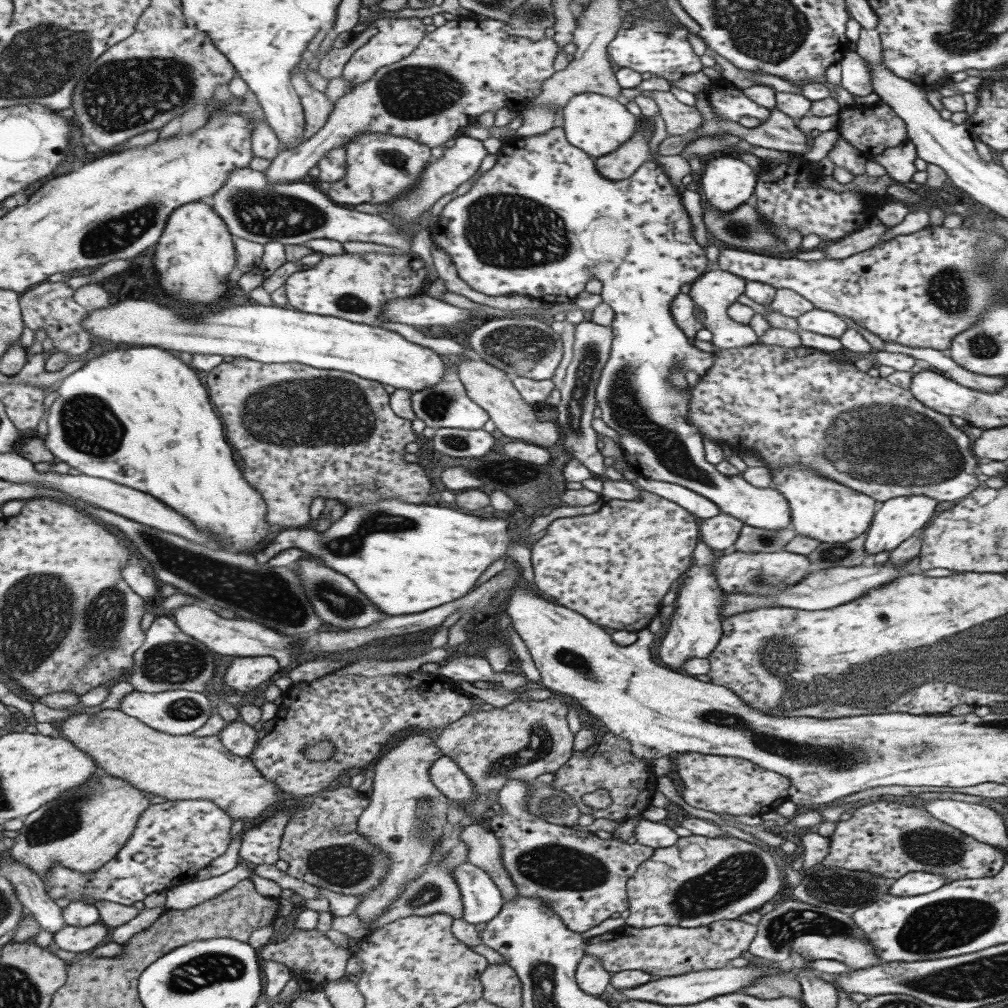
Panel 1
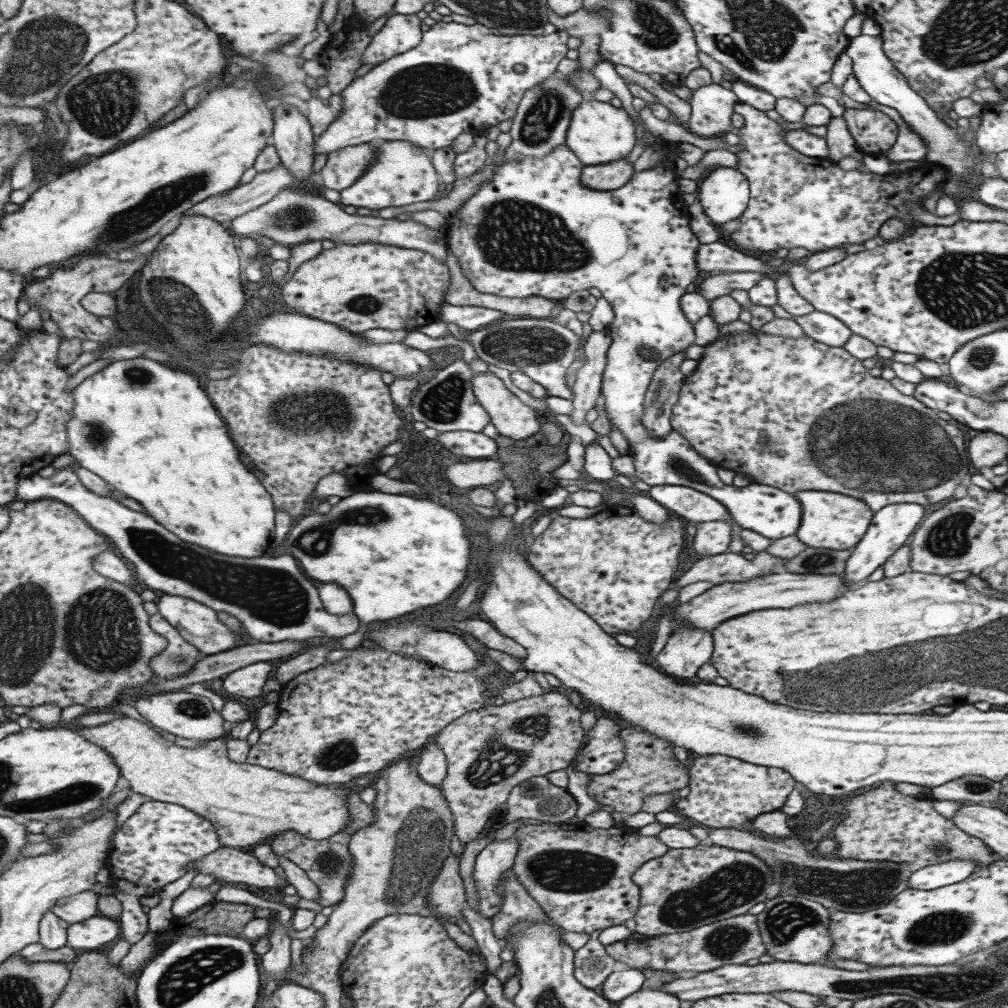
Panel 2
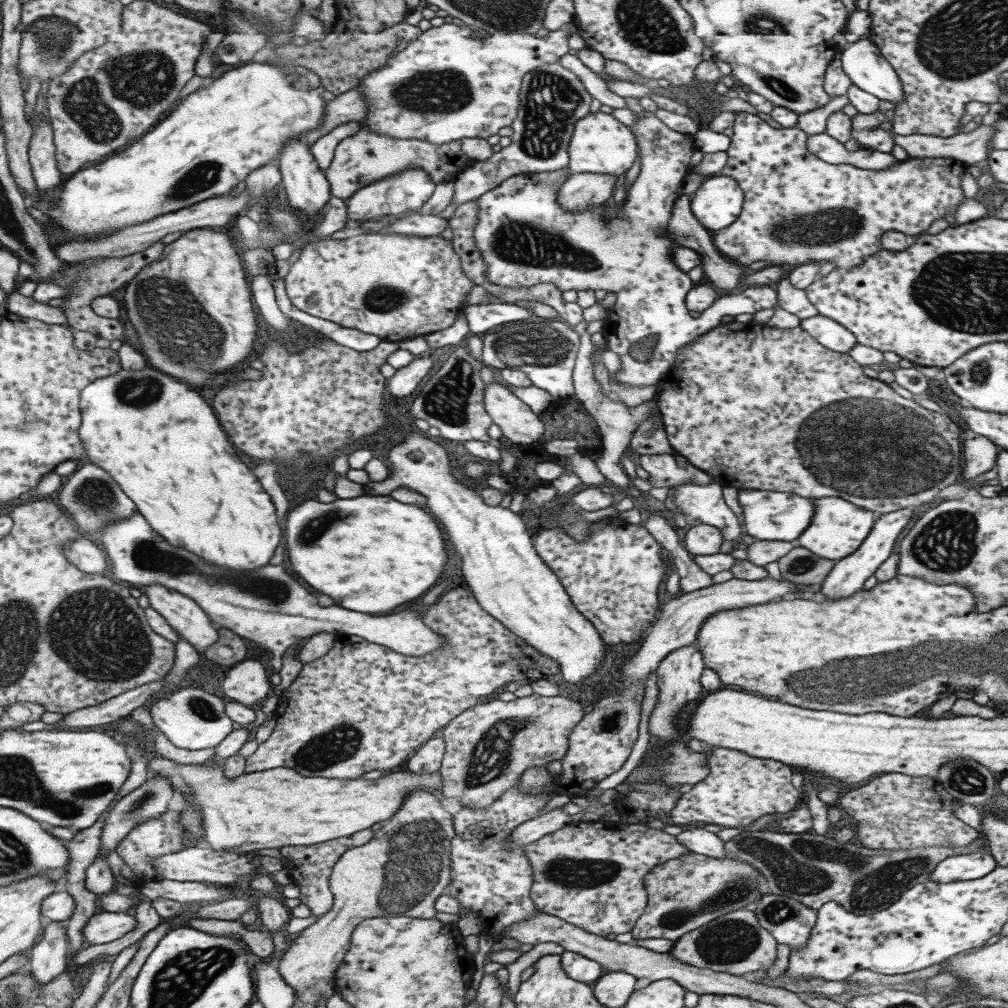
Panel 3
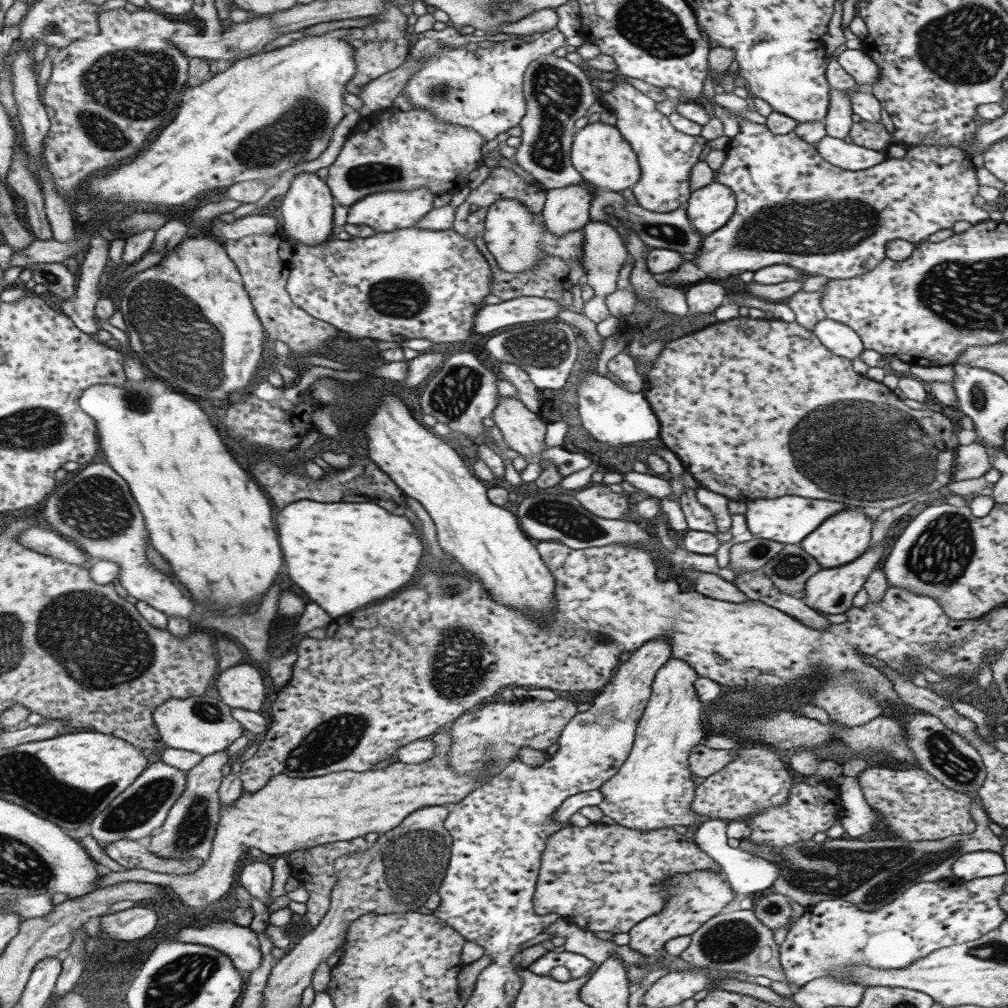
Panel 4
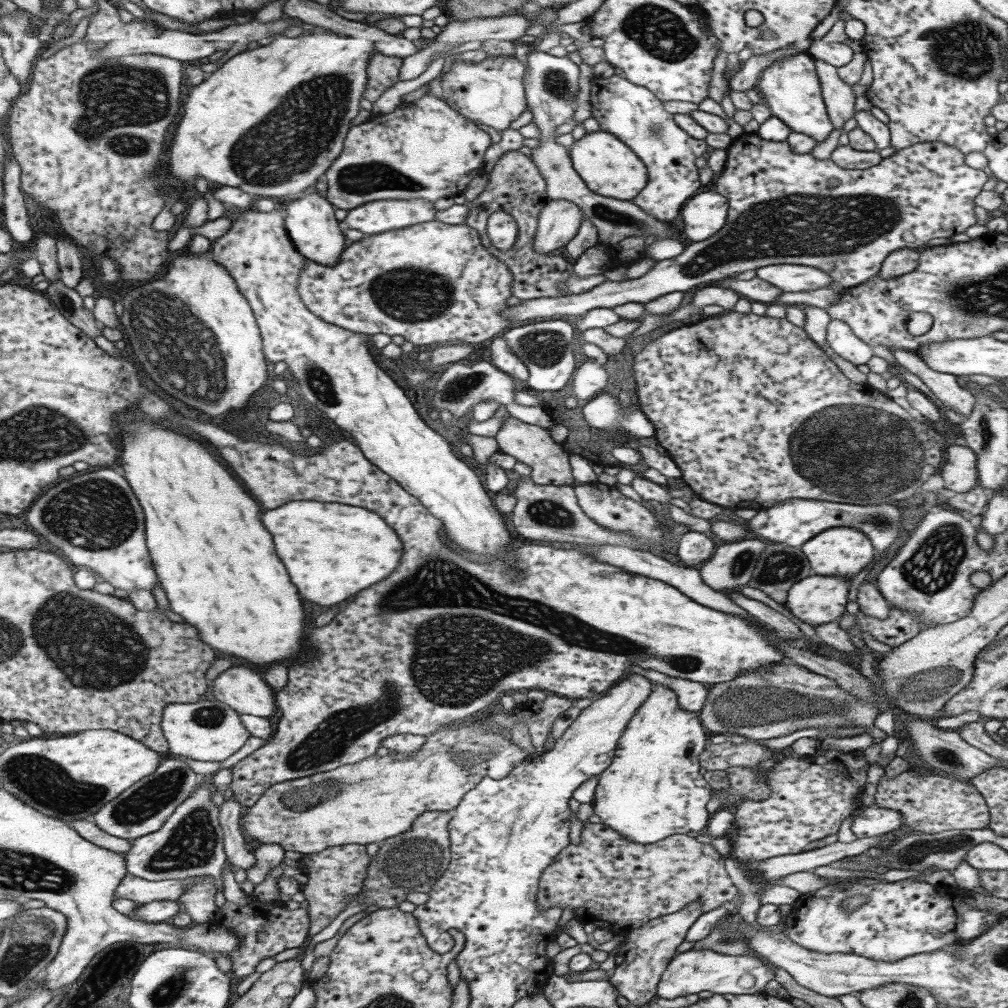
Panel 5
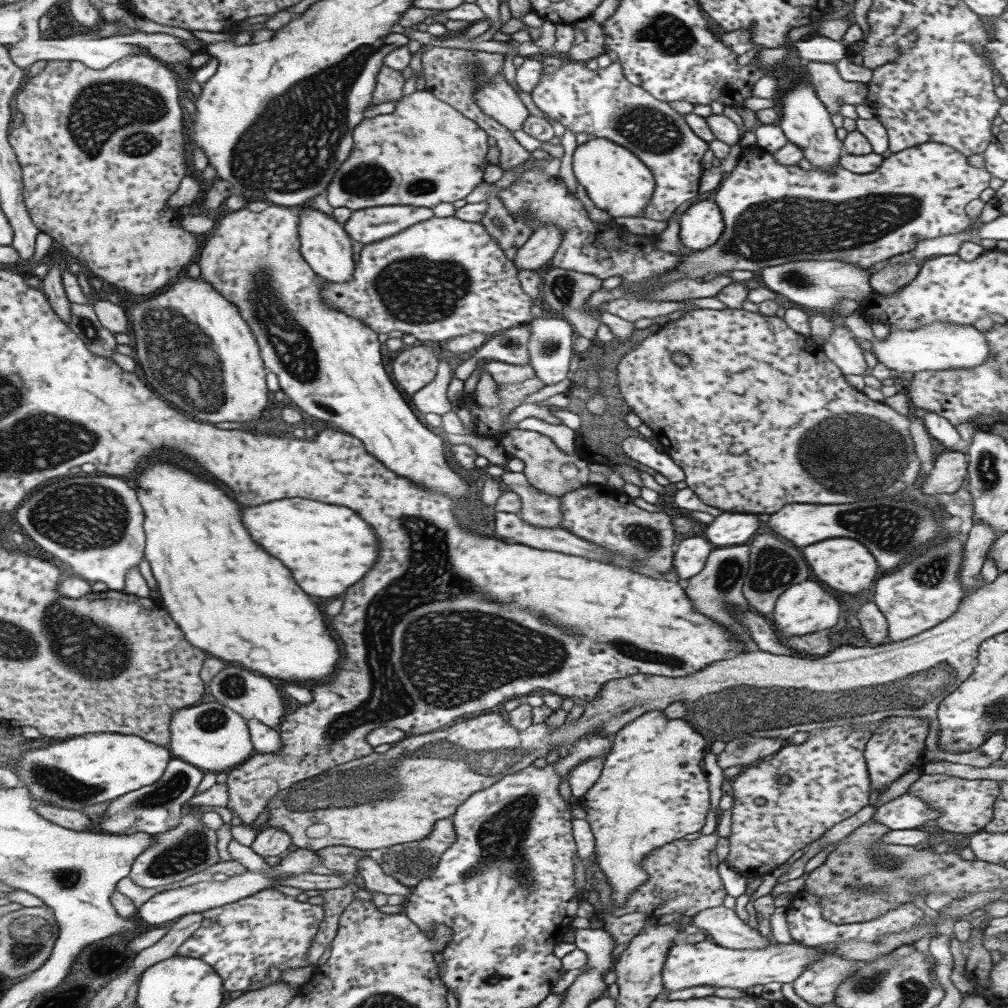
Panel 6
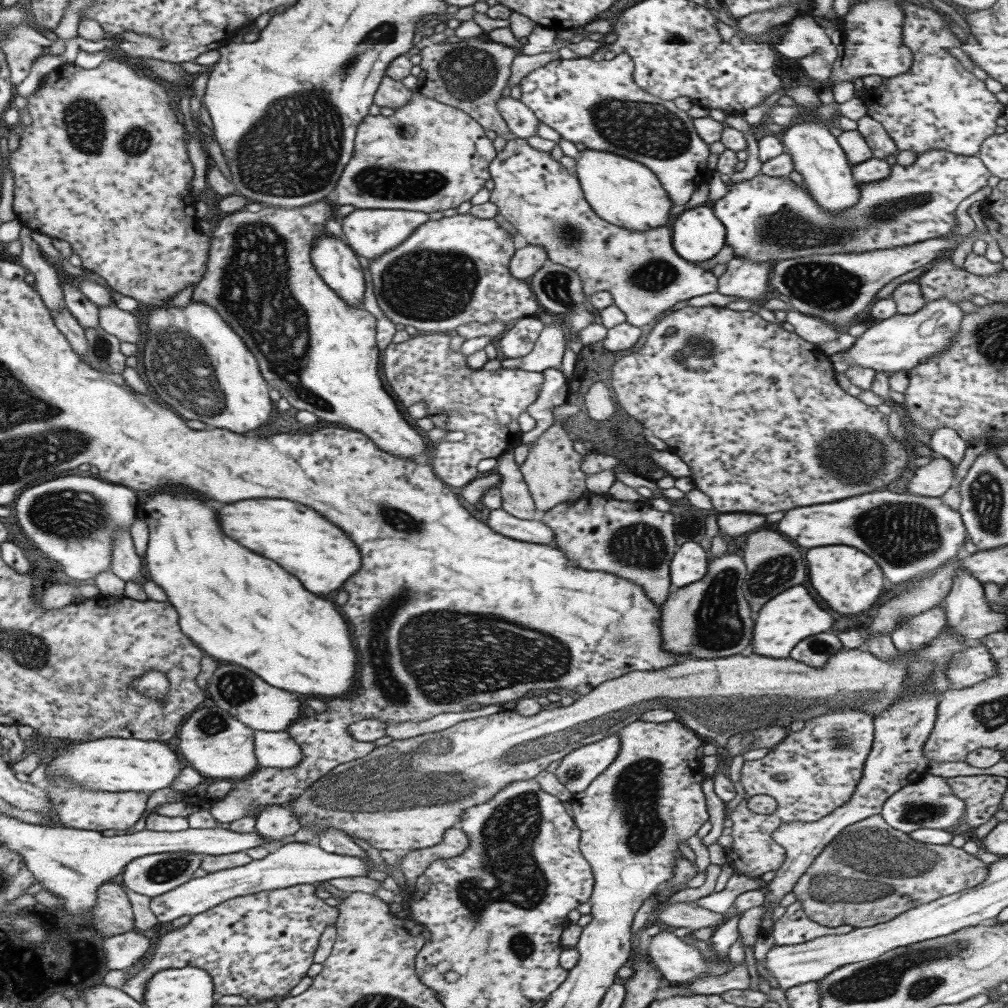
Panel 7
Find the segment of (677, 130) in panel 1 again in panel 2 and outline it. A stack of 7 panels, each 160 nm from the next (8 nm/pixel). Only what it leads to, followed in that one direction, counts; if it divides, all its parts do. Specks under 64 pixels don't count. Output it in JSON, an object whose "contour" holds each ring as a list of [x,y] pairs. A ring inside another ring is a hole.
{"contour":[[[615,64],[614,69],[624,80],[625,84],[633,83],[650,92],[656,98],[657,103],[671,113],[671,118],[674,123],[686,127],[690,114],[688,100],[681,99],[673,93],[664,91],[661,85],[649,78],[647,74],[635,72],[628,66]]]}

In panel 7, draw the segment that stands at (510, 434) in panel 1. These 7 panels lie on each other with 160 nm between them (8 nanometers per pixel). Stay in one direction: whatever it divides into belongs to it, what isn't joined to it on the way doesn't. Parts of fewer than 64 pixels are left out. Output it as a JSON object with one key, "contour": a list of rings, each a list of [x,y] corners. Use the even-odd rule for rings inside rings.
{"contour":[[[565,402],[559,406],[557,412],[559,415],[555,417],[554,423],[530,442],[527,457],[518,467],[523,481],[527,485],[527,491],[534,502],[534,508],[543,512],[551,510],[550,508],[559,503],[575,502],[588,493],[585,486],[587,475],[579,470],[583,455],[574,450],[573,440],[567,438],[565,430],[561,427],[563,420],[567,416],[579,412],[579,408],[574,404]]]}

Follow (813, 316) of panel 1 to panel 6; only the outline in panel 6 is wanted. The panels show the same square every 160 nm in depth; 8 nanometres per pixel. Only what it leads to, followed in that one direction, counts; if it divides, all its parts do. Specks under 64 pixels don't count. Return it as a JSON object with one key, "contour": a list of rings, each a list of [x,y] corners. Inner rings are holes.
{"contour":[[[834,326],[824,342],[822,351],[839,370],[842,375],[857,374],[865,377],[866,362],[859,344],[853,339],[848,328]]]}

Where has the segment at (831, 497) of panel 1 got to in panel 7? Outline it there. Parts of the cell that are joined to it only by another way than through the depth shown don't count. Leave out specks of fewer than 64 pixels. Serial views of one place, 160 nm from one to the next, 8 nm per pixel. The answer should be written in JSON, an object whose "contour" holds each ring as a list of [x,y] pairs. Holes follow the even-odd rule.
{"contour":[[[842,544],[815,547],[815,548],[806,549],[803,552],[803,557],[806,565],[806,570],[809,570],[806,573],[806,574],[809,574],[809,586],[811,586],[811,588],[813,588],[813,590],[815,590],[815,592],[817,593],[817,596],[819,596],[821,600],[824,600],[827,603],[827,606],[835,610],[835,612],[840,612],[841,614],[845,614],[845,616],[847,616],[847,614],[850,614],[850,615],[857,614],[859,618],[859,613],[869,608],[869,606],[871,606],[871,604],[875,602],[875,599],[879,596],[879,594],[882,593],[883,578],[881,577],[882,575],[881,569],[878,567],[878,564],[870,556],[867,556],[864,552],[861,552],[856,548],[845,546]]]}

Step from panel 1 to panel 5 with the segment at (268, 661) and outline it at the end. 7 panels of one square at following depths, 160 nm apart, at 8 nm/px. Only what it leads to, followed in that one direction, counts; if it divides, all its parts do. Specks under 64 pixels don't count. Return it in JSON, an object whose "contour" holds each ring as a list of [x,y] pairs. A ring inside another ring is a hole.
{"contour":[[[235,666],[220,672],[211,686],[215,700],[227,704],[238,715],[267,718],[276,710],[274,693],[259,674]]]}

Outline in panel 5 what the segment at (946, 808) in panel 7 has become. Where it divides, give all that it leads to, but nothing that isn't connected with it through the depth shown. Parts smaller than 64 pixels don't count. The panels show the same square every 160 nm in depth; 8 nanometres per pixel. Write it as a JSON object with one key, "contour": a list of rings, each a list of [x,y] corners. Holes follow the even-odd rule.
{"contour":[[[874,804],[863,807],[859,812],[856,809],[852,814],[854,817],[849,829],[858,839],[880,836],[902,824],[902,816],[898,810],[879,808]]]}

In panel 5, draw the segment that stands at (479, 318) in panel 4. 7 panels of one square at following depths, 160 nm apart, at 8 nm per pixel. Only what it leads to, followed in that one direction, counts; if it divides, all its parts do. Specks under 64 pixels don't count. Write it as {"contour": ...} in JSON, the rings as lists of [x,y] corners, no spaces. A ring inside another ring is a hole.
{"contour":[[[742,132],[732,139],[731,145],[726,148],[725,164],[723,165],[723,168],[715,174],[715,186],[713,186],[713,190],[715,190],[717,195],[727,198],[728,214],[726,215],[723,226],[715,232],[714,235],[709,236],[709,238],[706,238],[705,240],[689,244],[687,248],[673,258],[656,261],[654,265],[639,278],[621,280],[619,282],[611,282],[610,280],[605,279],[601,284],[594,286],[587,292],[579,294],[562,294],[558,297],[541,297],[531,300],[522,300],[521,303],[516,306],[503,307],[502,311],[499,311],[498,314],[500,314],[500,316],[506,316],[511,322],[519,322],[519,320],[536,320],[537,322],[543,322],[543,320],[555,320],[566,317],[583,317],[591,308],[613,308],[613,306],[619,306],[626,302],[644,303],[657,298],[659,295],[663,296],[663,294],[667,294],[668,292],[685,292],[696,287],[698,284],[713,284],[716,281],[729,278],[730,276],[736,276],[739,272],[755,270],[756,268],[761,268],[761,266],[769,266],[772,264],[802,264],[803,266],[812,266],[817,270],[821,270],[821,272],[826,272],[832,282],[839,284],[843,289],[854,287],[856,284],[863,283],[869,280],[870,277],[877,275],[885,257],[890,253],[899,250],[899,248],[919,250],[920,248],[924,248],[925,242],[931,240],[931,238],[949,238],[954,234],[963,233],[966,228],[973,226],[973,224],[977,222],[975,214],[973,213],[973,207],[975,205],[974,198],[979,194],[981,186],[985,184],[986,180],[987,174],[983,173],[981,170],[969,168],[969,166],[965,164],[964,154],[961,154],[955,147],[943,144],[942,142],[915,143],[911,146],[896,150],[893,155],[882,158],[877,164],[874,164],[869,168],[863,170],[849,170],[839,168],[839,165],[833,164],[831,159],[818,160],[815,159],[811,153],[794,153],[789,148],[786,141],[773,142],[763,140],[756,132]]]}

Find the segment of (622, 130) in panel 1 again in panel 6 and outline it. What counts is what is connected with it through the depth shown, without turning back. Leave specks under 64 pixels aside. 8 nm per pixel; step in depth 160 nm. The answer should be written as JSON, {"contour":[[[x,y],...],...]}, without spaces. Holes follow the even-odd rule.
{"contour":[[[589,137],[585,143],[575,147],[572,153],[572,171],[576,182],[583,186],[585,196],[612,219],[617,216],[642,216],[642,210],[649,202],[654,189],[654,178],[650,170],[626,148],[604,138]]]}

